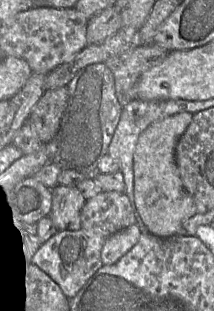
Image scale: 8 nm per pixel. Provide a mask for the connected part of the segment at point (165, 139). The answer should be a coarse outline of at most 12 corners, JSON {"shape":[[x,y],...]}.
{"shape":[[193,115],[151,124],[133,157],[145,232],[178,234],[198,213],[176,164]]}

